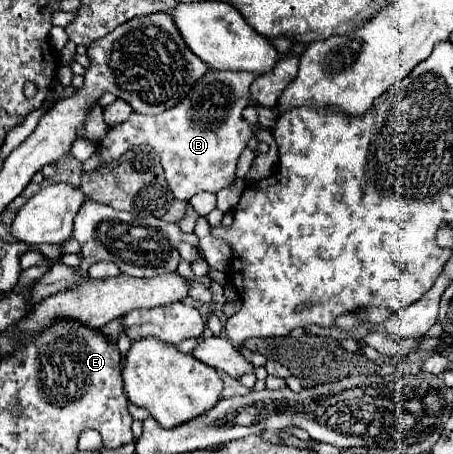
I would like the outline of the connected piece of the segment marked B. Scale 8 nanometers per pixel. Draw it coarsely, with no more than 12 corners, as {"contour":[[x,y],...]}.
{"contour":[[208,73],[172,109],[132,113],[100,165],[150,145],[176,199],[236,179],[256,73]]}

